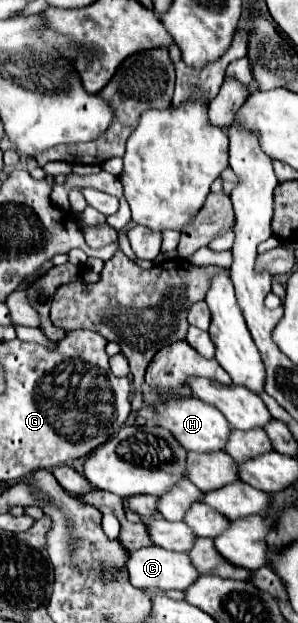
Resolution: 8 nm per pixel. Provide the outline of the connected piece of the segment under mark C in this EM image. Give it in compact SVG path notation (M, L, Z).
M158 546L128 552L124 568L130 584L142 590L186 590L200 576L186 554Z

